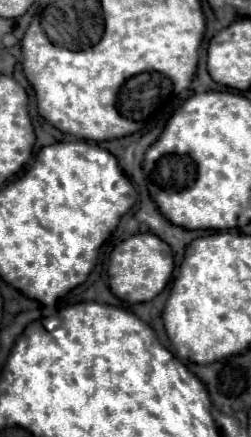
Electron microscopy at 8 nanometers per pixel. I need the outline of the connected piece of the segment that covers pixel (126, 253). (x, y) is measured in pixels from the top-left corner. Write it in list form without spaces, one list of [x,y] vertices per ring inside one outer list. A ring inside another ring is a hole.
[[[138,233],[118,243],[110,255],[110,263],[108,263],[110,291],[118,299],[130,305],[150,301],[166,287],[166,283],[172,277],[172,271],[174,271],[174,259],[168,243],[164,243],[160,237],[152,233]]]

